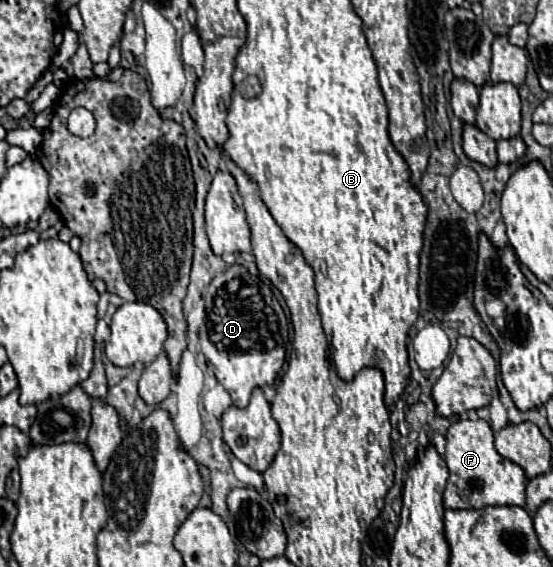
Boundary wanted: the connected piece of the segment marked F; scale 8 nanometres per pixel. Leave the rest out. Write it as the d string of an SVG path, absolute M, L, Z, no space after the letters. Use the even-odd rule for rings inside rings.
M459 419L447 429L445 465L449 469L443 503L449 509L483 509L489 505L525 507L525 473L519 465L501 457L493 447L493 431L483 419Z

